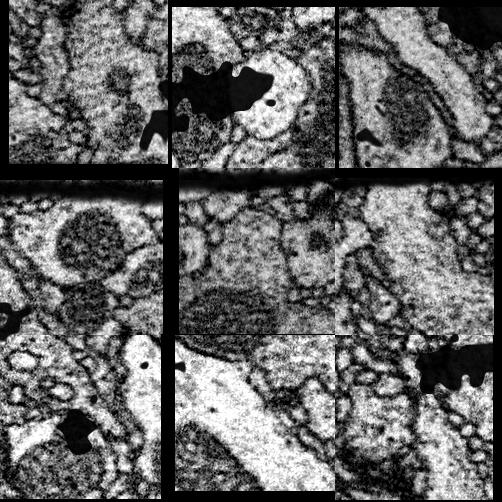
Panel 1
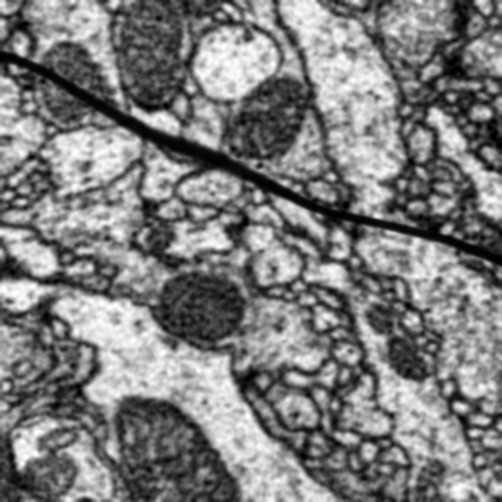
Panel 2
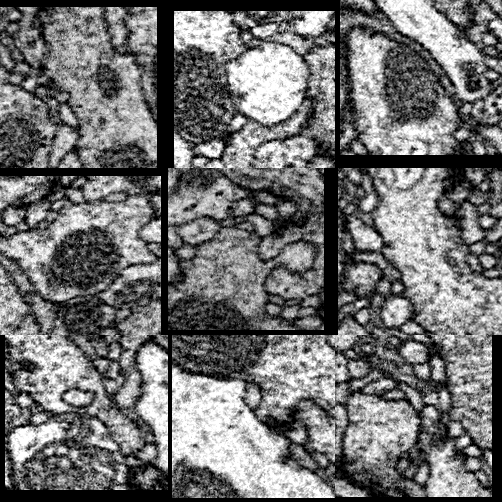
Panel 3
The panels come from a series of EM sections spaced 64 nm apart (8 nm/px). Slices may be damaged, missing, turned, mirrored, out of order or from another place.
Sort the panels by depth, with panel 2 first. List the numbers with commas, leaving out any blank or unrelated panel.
2, 1, 3

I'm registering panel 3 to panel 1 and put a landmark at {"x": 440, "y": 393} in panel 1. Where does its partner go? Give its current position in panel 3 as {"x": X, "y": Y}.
{"x": 440, "y": 400}

